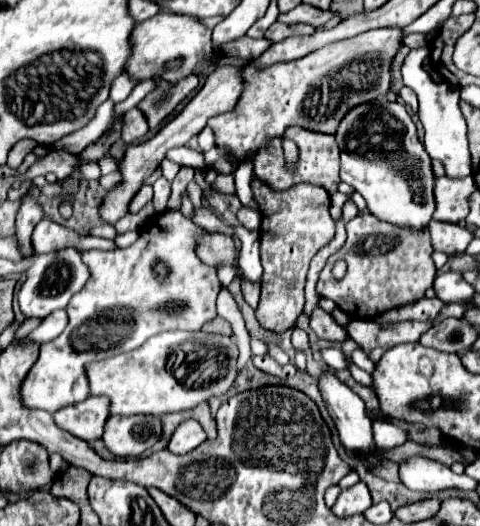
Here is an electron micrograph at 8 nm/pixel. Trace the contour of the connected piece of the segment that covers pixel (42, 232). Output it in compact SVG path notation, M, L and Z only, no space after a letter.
M42 218L42 222L38 222L32 234L34 254L48 254L48 252L64 250L64 248L76 248L78 252L86 252L92 248L112 250L114 242L104 238L94 238L94 236L80 236L66 226L60 226L48 218Z

